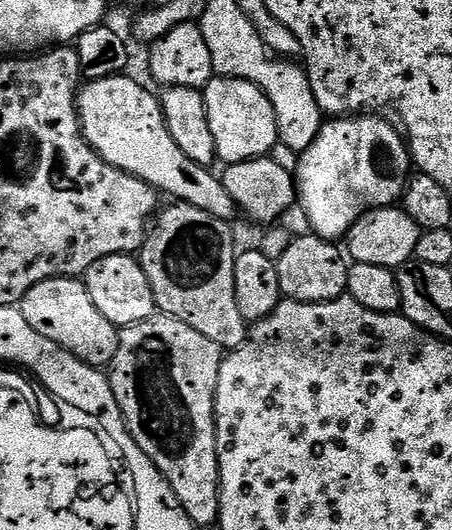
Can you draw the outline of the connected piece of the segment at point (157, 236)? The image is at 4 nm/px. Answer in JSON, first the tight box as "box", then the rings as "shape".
{"box":[138,202,250,350],"shape":[[[179,202],[169,203],[169,208],[161,207],[147,229],[144,246],[138,253],[140,265],[150,282],[150,290],[156,299],[157,309],[163,315],[178,318],[186,326],[194,326],[198,334],[206,334],[222,350],[240,348],[250,336],[250,324],[242,318],[234,294],[234,266],[238,255],[236,240],[232,237],[233,225],[227,220],[214,218],[198,206]]]}

